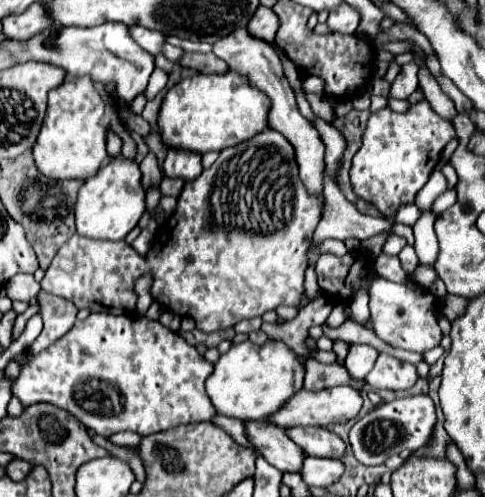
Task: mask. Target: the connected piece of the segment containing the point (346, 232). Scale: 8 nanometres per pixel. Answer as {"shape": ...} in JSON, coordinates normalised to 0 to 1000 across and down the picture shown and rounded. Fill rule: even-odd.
{"shape":[[[668,342],[666,348],[666,400],[670,400],[670,425],[666,425],[666,441],[654,457],[654,465],[647,467],[643,481],[643,495],[637,499],[637,509],[633,509],[635,535],[647,533],[658,515],[649,509],[649,493],[662,489],[666,481],[720,481],[720,477],[732,477],[740,485],[748,481],[761,481],[769,473],[781,473],[781,469],[806,469],[814,445],[810,441],[798,441],[798,437],[761,437],[761,433],[748,433],[740,429],[711,396],[707,388],[699,384],[699,372],[691,372],[691,360]]]}

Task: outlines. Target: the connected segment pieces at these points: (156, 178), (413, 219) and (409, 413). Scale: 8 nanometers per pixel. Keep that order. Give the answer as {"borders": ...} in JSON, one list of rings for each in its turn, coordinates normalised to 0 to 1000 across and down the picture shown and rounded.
{"borders":[[[[307,304],[307,312],[287,328],[287,336],[291,336],[295,360],[299,360],[303,368],[328,368],[328,364],[332,364],[332,348],[328,348],[328,332],[324,332],[320,308]]],[[[843,408],[843,412],[827,412],[827,416],[823,416],[814,445],[819,445],[819,449],[831,449],[831,453],[852,457],[852,453],[860,449],[860,441],[864,441],[864,437],[868,437],[868,425],[856,416],[856,408]]],[[[868,791],[835,803],[814,803],[806,811],[790,811],[786,819],[744,839],[720,867],[720,895],[740,932],[786,936],[810,911],[827,911],[831,903],[843,907],[868,903],[885,887],[893,855],[897,855],[897,815],[885,795]]]]}

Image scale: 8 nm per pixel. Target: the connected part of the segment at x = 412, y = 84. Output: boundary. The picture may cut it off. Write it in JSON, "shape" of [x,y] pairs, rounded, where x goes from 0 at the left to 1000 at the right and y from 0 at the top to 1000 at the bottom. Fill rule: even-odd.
{"shape":[[[860,127],[831,131],[819,159],[806,167],[802,195],[810,199],[843,199],[843,191],[860,179]]]}

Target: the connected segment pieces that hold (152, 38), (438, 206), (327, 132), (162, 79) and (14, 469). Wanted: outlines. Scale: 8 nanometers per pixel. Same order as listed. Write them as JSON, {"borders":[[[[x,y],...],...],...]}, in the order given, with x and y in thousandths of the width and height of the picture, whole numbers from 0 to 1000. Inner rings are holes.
{"borders":[[[[266,54],[266,70],[278,78],[278,87],[299,99],[311,111],[328,111],[328,99],[340,91],[340,70],[295,58],[295,54]]],[[[922,380],[913,392],[905,392],[905,396],[901,396],[893,425],[905,433],[905,429],[913,429],[918,421],[926,421],[938,404],[942,404],[942,388],[938,388],[938,380]]],[[[654,239],[654,264],[670,288],[670,332],[674,332],[674,344],[691,356],[691,348],[699,344],[699,328],[703,328],[703,312],[711,304],[711,280],[703,276],[703,268],[670,247],[666,239]]],[[[320,137],[297,183],[303,203],[313,201],[332,181],[336,181],[344,163],[346,149],[328,137]]],[[[31,924],[31,928],[23,928],[19,936],[14,936],[14,956],[27,964],[27,968],[47,968],[47,964],[56,964],[56,956],[64,952],[64,936],[56,932],[56,928],[47,928],[47,924]]]]}

